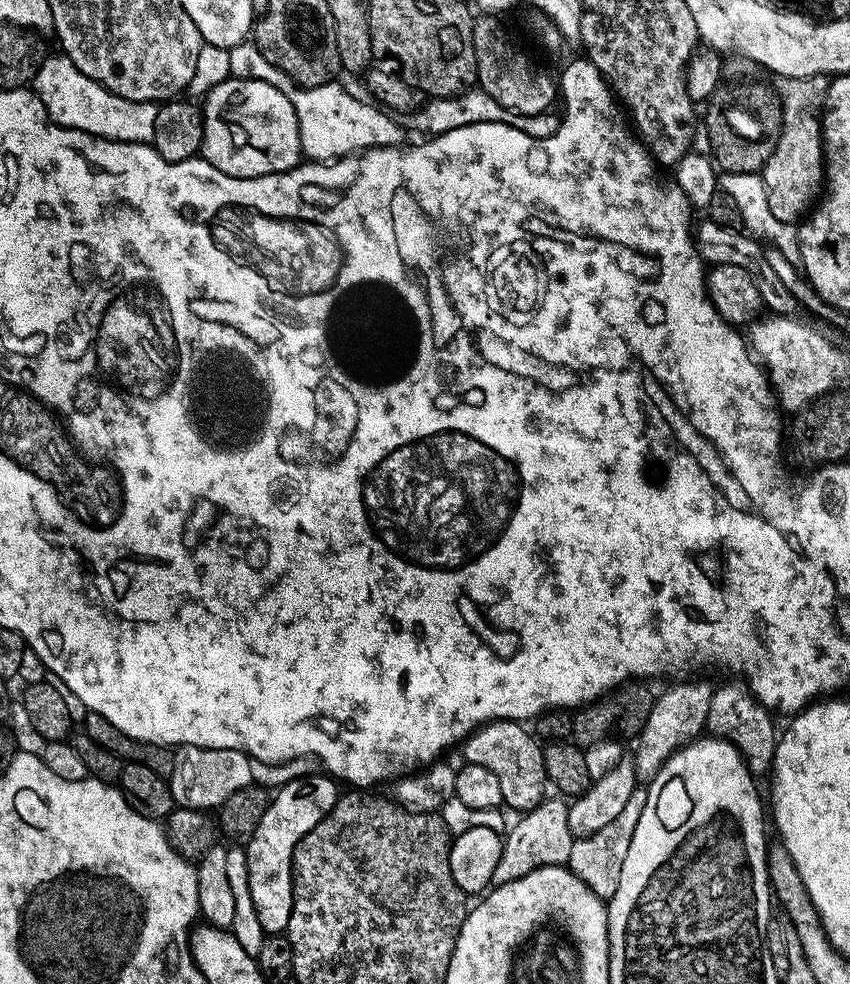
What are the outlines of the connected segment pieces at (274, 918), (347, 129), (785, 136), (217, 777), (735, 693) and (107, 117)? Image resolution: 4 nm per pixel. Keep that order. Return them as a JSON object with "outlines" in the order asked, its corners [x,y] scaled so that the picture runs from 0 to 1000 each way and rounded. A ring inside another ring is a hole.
{"outlines":[[[[385,787],[349,789],[319,810],[308,835],[304,835],[295,854],[291,855],[294,913],[299,913],[304,937],[308,937],[313,949],[329,949],[339,942],[344,928],[344,869],[353,853],[395,818],[395,800],[396,794]]],[[[288,43],[268,50],[271,73],[279,81],[311,81],[318,87],[332,91],[346,108],[353,133],[353,153],[364,164],[389,165],[407,159],[418,159],[434,150],[465,150],[474,147],[475,130],[466,122],[460,122],[451,109],[422,102],[414,93],[408,93],[400,83],[355,89],[347,85],[335,73],[327,71],[302,51],[300,44]]],[[[953,77],[949,81],[918,79],[912,84],[911,89],[918,104],[920,133],[908,159],[898,169],[896,180],[902,191],[905,217],[920,227],[932,230],[952,214],[956,206],[955,198],[960,195],[955,186],[959,185],[960,178],[964,175],[966,178],[972,171],[969,153],[968,151],[958,152],[958,142],[967,142],[967,111],[975,82],[968,77]],[[945,175],[946,183],[951,188],[947,191],[940,191],[936,186],[940,185]]],[[[219,756],[208,759],[205,767],[205,783],[201,789],[196,790],[196,794],[205,815],[211,820],[254,823],[266,815],[266,811],[271,811],[271,807],[298,796],[298,773],[287,764]]],[[[874,694],[852,695],[848,699],[844,698],[835,709],[831,740],[839,749],[856,752],[864,757],[880,773],[880,780],[886,790],[902,790],[908,783],[915,751],[915,739],[913,740],[912,734],[908,733],[908,728],[909,725],[898,715],[893,715]]],[[[74,55],[53,56],[49,67],[42,72],[40,82],[40,92],[42,99],[49,104],[53,114],[61,124],[73,130],[88,130],[91,132],[102,132],[108,136],[119,133],[118,126],[122,126],[120,136],[126,142],[142,142],[154,146],[172,146],[181,140],[181,124],[184,123],[185,107],[176,103],[149,103],[148,100],[140,99],[139,96],[127,93],[120,86],[104,79],[92,71],[87,63]]]]}

